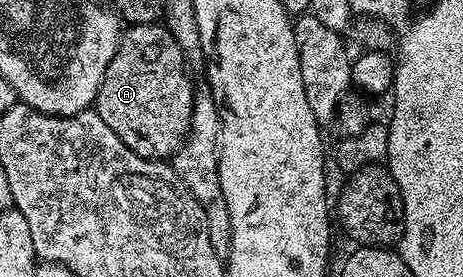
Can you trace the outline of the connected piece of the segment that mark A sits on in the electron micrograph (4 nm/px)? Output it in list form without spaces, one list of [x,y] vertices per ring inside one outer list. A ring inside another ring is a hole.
[[[162,23],[132,24],[119,37],[119,49],[105,70],[93,108],[99,117],[146,160],[166,161],[183,145],[193,114],[196,85],[187,73],[188,57]]]

